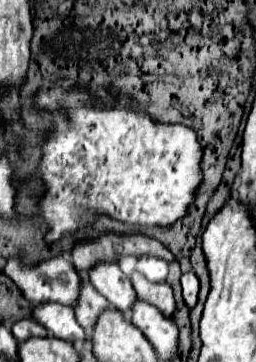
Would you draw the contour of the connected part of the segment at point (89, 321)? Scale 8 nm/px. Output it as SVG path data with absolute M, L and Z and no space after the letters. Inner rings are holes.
M81 277L81 281L85 281L85 285L81 285L81 305L77 305L75 309L75 317L77 323L89 331L95 327L97 317L109 303L105 301L105 297L101 297L101 293L97 293L97 289L93 289L87 277Z

